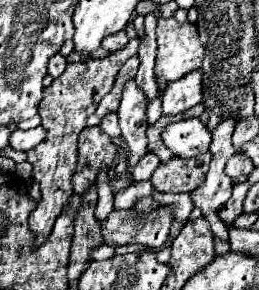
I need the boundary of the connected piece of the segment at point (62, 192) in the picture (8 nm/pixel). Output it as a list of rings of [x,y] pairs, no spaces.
[[[139,38],[129,40],[129,44],[119,50],[109,54],[107,58],[91,58],[87,64],[75,62],[67,64],[67,70],[53,80],[51,86],[43,90],[43,100],[39,104],[39,116],[41,116],[41,126],[47,130],[47,136],[39,146],[27,152],[27,162],[33,166],[33,178],[41,184],[41,202],[37,204],[37,210],[31,212],[29,216],[29,226],[33,230],[35,246],[43,244],[47,236],[53,230],[53,224],[57,216],[63,212],[63,206],[71,200],[73,188],[71,188],[71,172],[75,172],[75,160],[77,160],[77,148],[79,148],[79,134],[87,126],[87,118],[95,114],[97,104],[105,94],[111,92],[115,76],[119,68],[137,54],[139,50]]]

